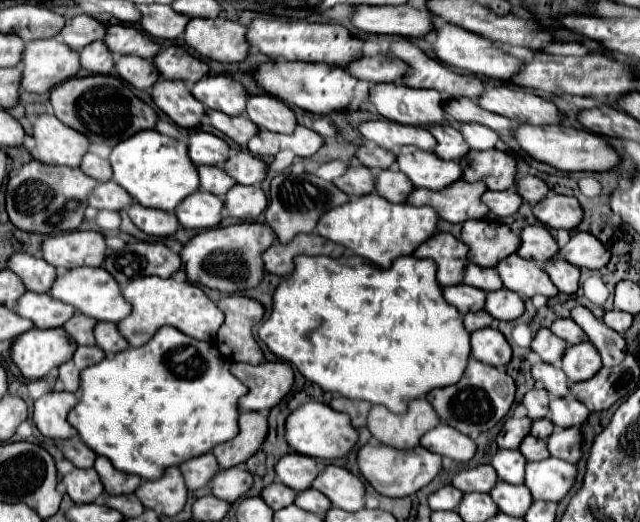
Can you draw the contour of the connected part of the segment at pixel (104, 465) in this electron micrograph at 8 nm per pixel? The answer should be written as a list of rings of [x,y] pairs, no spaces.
[[[97,457],[95,471],[99,473],[101,483],[105,485],[105,491],[109,495],[135,493],[135,489],[141,485],[141,477],[139,475],[125,475],[121,471],[117,471],[107,457]]]

